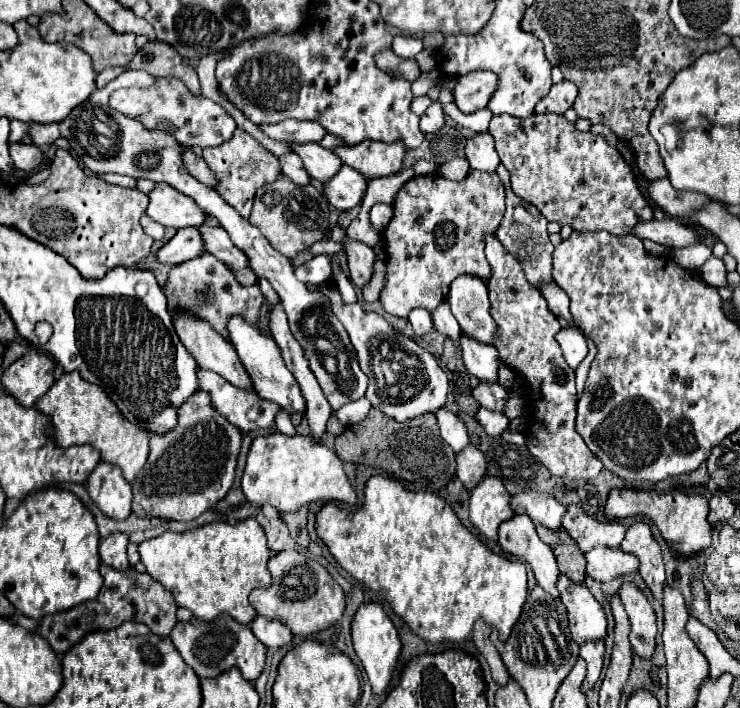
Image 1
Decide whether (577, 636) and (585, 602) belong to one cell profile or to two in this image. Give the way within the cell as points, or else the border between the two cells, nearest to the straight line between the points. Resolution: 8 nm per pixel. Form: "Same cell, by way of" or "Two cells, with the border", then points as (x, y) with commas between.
Same cell, by way of (589, 619)

